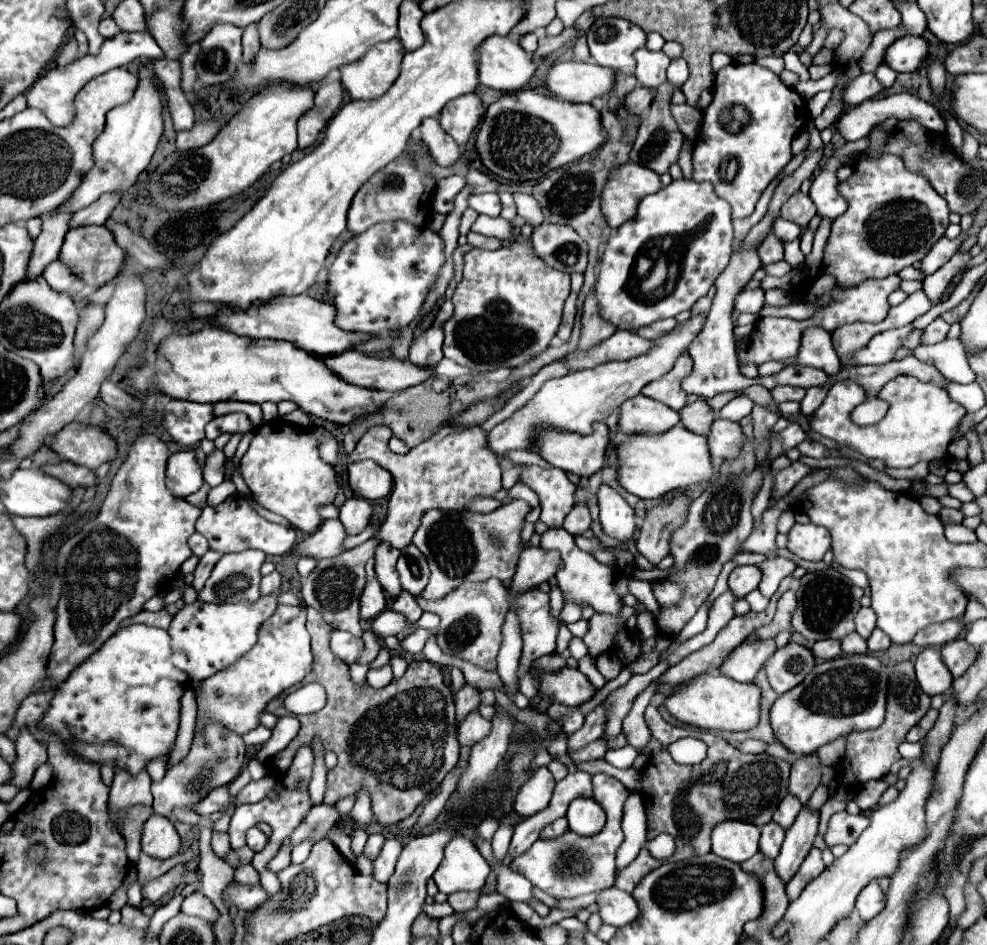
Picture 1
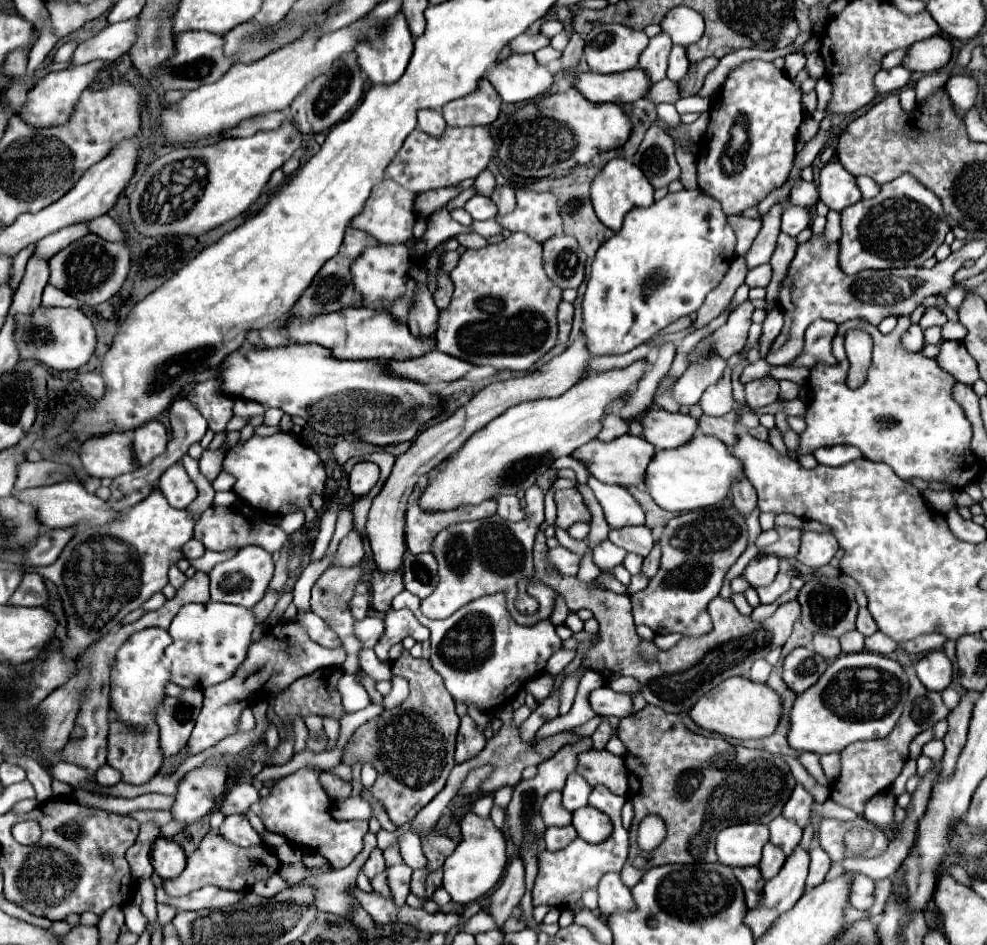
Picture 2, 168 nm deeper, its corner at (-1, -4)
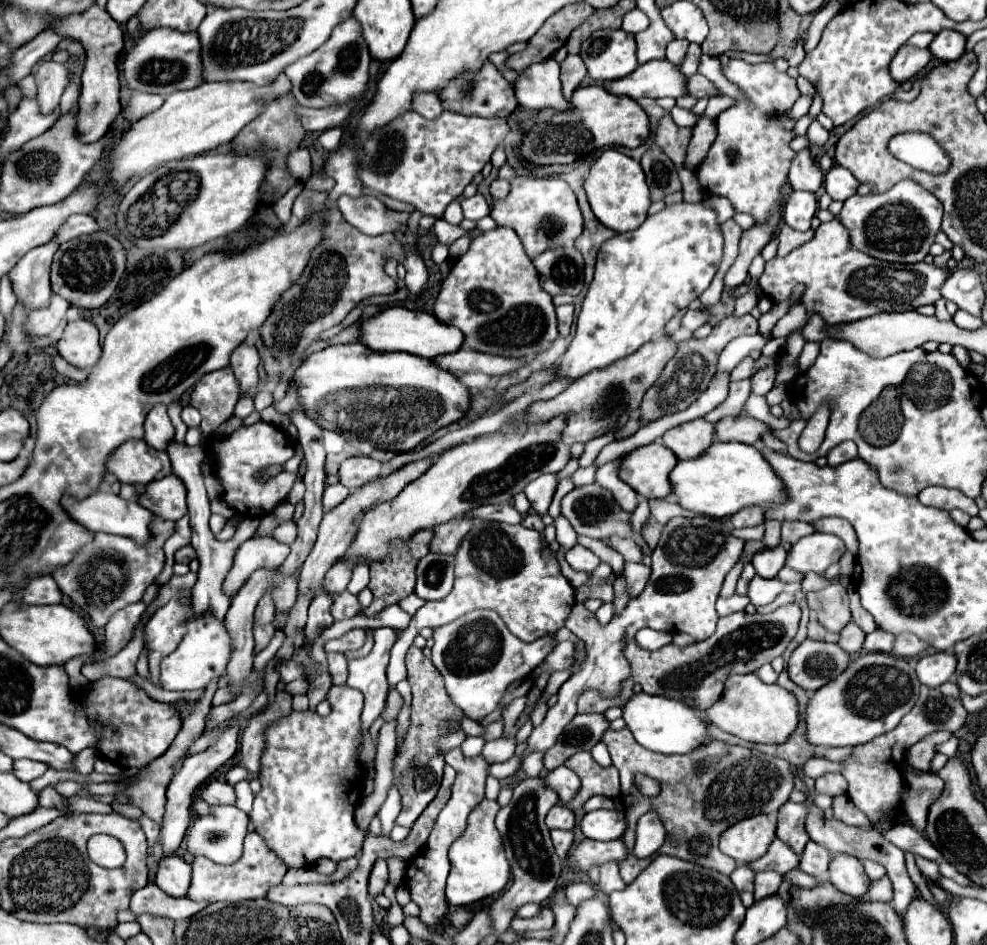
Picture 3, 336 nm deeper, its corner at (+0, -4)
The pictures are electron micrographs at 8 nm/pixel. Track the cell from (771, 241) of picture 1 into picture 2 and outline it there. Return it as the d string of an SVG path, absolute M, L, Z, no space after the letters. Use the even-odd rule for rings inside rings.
M779 234L779 240L777 240L777 248L771 256L771 266L773 266L773 275L771 282L767 286L766 300L769 302L776 302L779 293L779 287L783 280L783 276L787 274L787 268L795 256L795 250L797 250L797 242L795 238L787 236L787 234Z

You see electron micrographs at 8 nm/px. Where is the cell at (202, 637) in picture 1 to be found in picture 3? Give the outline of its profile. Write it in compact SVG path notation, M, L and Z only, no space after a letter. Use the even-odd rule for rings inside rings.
M212 614L192 616L186 622L186 636L180 646L160 662L160 688L162 690L198 690L226 672L230 658L230 636L224 628L224 622L218 622Z

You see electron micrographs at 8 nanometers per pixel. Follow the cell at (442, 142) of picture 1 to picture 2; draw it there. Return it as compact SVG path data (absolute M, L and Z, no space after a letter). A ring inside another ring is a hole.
M421 110L419 112L419 130L427 132L429 136L443 136L447 124L443 120L443 114L441 110Z

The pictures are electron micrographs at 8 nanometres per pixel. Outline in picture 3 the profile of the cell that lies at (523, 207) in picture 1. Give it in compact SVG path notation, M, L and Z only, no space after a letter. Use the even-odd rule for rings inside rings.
M518 176L510 184L512 188L506 198L492 200L490 216L498 226L508 226L516 230L530 258L536 258L546 248L566 246L582 234L582 212L574 192L564 180Z

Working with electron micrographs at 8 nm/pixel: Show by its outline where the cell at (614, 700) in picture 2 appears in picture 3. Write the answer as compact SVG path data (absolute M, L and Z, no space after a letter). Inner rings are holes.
M640 692L634 694L622 710L624 710L624 720L632 730L636 742L648 750L660 754L688 754L694 752L694 748L706 746L706 742L710 740L706 716L700 710L682 704L680 700L670 700L666 696L650 696Z

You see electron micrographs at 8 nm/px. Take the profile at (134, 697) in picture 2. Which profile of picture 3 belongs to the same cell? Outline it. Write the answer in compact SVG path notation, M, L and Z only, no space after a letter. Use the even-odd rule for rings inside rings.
M178 598L158 608L146 624L146 648L150 652L160 652L162 656L174 652L182 640L182 634L186 634L184 624L190 618L192 606L180 604Z

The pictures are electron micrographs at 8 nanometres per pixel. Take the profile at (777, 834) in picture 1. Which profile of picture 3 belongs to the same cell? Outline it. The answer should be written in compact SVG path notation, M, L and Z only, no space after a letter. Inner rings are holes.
M758 872L756 874L756 886L754 886L756 902L764 900L766 896L776 894L780 882L782 882L782 876L778 872Z

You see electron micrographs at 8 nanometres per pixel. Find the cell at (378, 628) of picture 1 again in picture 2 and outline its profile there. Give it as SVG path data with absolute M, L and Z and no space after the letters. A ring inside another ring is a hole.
M365 618L355 624L355 634L359 636L365 648L373 648L377 640L383 636L383 628L385 624L381 618Z

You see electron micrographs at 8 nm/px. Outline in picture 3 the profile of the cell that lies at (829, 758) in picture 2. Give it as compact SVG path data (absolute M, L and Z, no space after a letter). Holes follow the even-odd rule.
M824 774L816 780L814 790L818 794L828 794L832 798L846 794L846 778L842 774Z

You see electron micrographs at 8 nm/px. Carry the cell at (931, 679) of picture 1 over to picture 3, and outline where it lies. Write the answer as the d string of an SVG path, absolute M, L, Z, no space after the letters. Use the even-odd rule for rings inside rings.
M936 652L918 660L916 674L920 682L928 688L940 688L948 682L956 670L956 656L950 652Z

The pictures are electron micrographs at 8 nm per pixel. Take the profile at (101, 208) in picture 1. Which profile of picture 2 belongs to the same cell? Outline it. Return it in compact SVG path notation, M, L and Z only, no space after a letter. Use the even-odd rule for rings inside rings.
M79 222L79 224L71 224L71 226L65 226L61 230L57 230L55 234L49 234L45 236L43 240L37 242L37 248L35 248L35 254L39 258L45 258L49 260L51 256L55 256L59 250L67 248L71 242L79 240L83 234L89 234L87 232L87 222Z

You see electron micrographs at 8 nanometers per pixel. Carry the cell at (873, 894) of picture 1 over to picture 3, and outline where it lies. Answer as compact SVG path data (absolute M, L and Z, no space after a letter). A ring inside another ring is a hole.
M836 854L830 862L828 876L840 892L852 898L862 898L870 886L870 878L866 876L862 862L850 854Z

